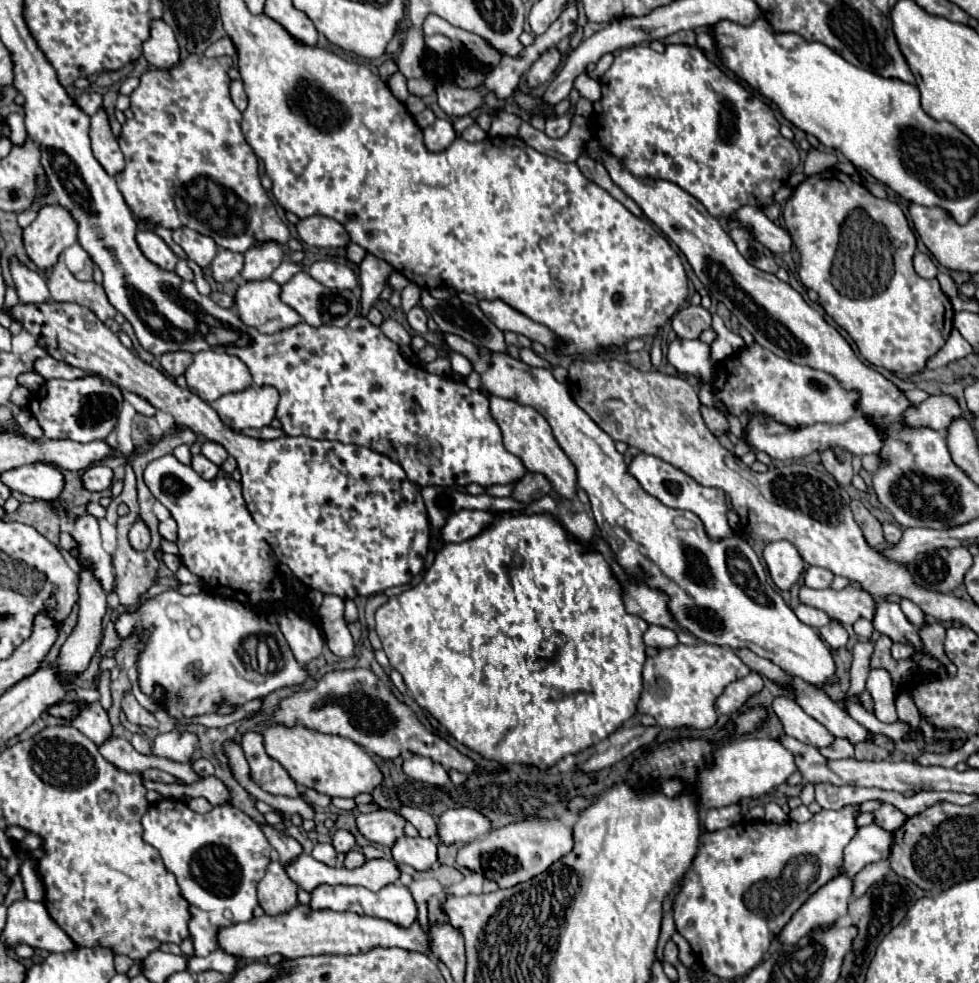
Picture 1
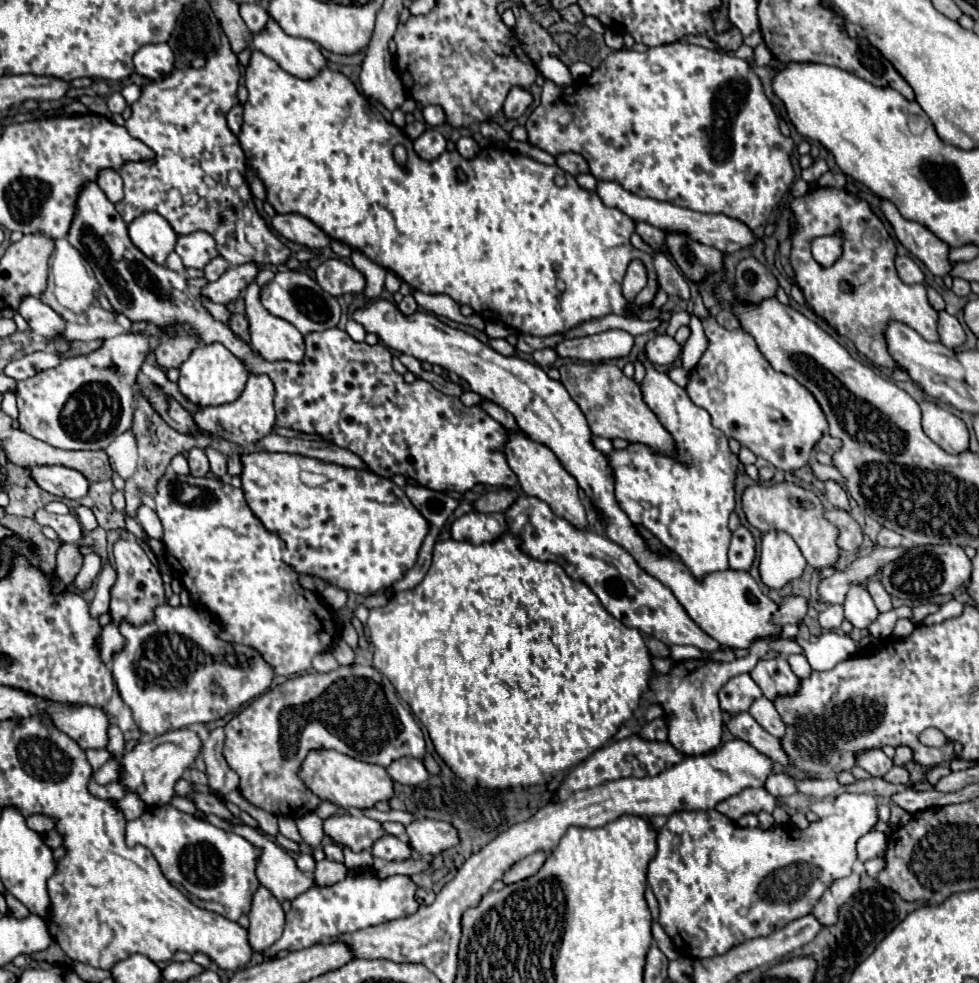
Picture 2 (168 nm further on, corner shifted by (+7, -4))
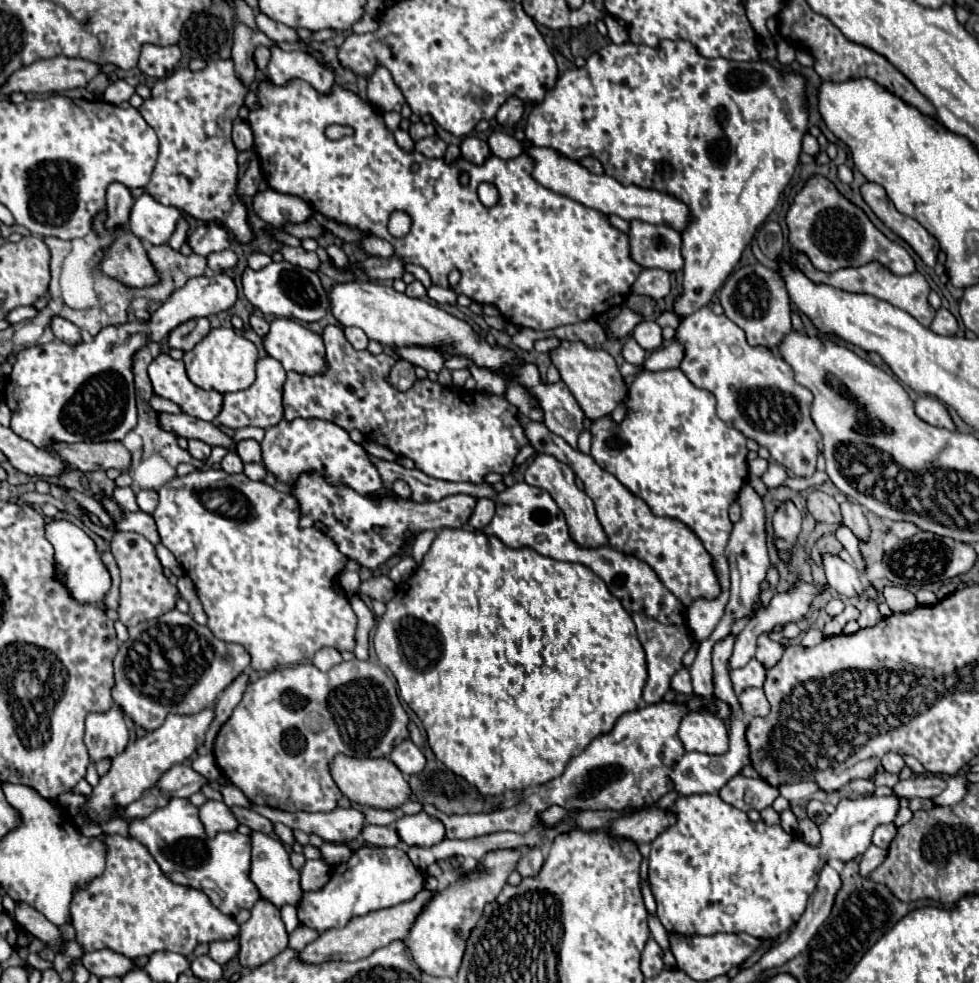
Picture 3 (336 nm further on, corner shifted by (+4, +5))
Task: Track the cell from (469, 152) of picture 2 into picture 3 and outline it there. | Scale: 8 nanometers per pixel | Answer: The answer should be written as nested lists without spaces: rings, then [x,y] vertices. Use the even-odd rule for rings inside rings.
[[[465,137],[461,143],[461,155],[471,163],[483,163],[491,155],[491,151],[485,141],[477,137]]]

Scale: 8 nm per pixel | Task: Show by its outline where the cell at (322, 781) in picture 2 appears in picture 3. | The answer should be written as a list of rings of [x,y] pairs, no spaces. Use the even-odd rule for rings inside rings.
[[[339,753],[331,759],[329,771],[333,775],[333,781],[341,789],[341,793],[361,807],[377,807],[377,809],[401,807],[411,793],[401,771],[385,757],[369,759],[369,757],[347,757]]]

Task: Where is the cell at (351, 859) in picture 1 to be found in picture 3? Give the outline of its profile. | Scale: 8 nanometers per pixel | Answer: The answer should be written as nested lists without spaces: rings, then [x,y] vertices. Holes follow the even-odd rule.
[[[313,859],[307,861],[301,869],[301,889],[303,891],[315,891],[323,887],[331,879],[331,865],[325,859]]]

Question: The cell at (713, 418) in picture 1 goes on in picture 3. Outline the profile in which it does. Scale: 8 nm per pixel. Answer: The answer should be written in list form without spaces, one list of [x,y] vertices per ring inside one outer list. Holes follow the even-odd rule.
[[[665,369],[665,371],[641,371],[633,385],[629,387],[629,399],[627,399],[627,417],[621,425],[615,425],[611,417],[603,417],[593,421],[591,433],[593,433],[593,447],[591,457],[615,475],[633,495],[643,499],[651,513],[657,517],[669,517],[685,523],[697,537],[701,537],[703,547],[711,555],[711,563],[715,569],[715,575],[721,585],[721,593],[715,599],[699,597],[691,603],[687,609],[689,615],[689,629],[693,631],[693,637],[697,641],[703,641],[711,635],[715,625],[721,621],[725,613],[725,605],[729,601],[729,563],[725,557],[725,547],[731,535],[733,523],[729,521],[729,505],[737,499],[743,483],[747,481],[747,447],[745,437],[733,429],[727,427],[715,413],[715,397],[709,391],[697,389],[681,369]]]

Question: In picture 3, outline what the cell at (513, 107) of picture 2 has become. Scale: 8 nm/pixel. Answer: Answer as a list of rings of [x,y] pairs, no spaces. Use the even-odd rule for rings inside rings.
[[[509,97],[497,111],[497,121],[501,127],[513,127],[523,117],[523,111],[525,111],[525,103],[519,97]]]

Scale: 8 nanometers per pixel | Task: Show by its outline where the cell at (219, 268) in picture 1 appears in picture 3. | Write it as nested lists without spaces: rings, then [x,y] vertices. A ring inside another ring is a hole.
[[[223,249],[223,251],[211,253],[211,255],[207,257],[207,265],[209,265],[209,269],[211,269],[213,273],[227,271],[227,269],[235,267],[235,263],[237,263],[237,257],[235,257],[235,253],[233,253],[231,249]]]

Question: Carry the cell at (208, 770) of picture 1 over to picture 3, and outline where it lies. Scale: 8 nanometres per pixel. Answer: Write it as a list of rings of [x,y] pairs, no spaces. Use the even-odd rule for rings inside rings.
[[[199,755],[195,761],[193,761],[193,769],[199,771],[201,775],[209,777],[209,779],[217,779],[221,775],[217,763],[215,763],[215,757],[213,755]]]

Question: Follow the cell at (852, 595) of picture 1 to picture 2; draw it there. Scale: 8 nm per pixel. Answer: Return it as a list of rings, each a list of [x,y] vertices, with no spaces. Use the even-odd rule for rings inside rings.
[[[840,604],[826,606],[826,610],[820,612],[820,626],[824,630],[838,630],[842,622],[844,622],[844,610]]]

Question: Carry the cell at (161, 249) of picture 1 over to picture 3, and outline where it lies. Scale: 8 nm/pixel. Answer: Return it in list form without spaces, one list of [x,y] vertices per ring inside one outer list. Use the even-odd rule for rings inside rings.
[[[143,193],[139,199],[135,199],[131,217],[129,217],[129,229],[139,237],[149,241],[151,245],[165,245],[169,237],[173,235],[177,221],[183,215],[175,207],[165,207],[161,203],[155,203],[151,195]]]

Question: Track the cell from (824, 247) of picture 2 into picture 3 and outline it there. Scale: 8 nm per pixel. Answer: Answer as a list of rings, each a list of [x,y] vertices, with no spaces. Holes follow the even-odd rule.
[[[811,177],[807,181],[787,213],[787,225],[791,249],[803,251],[819,271],[859,267],[873,259],[889,267],[895,275],[909,275],[915,271],[915,261],[911,255],[901,245],[891,243],[879,229],[875,229],[867,215],[843,195],[839,195],[825,177]]]

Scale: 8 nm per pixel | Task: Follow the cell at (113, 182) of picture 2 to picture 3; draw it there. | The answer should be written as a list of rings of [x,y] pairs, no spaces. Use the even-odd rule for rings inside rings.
[[[111,183],[107,187],[107,227],[125,227],[129,221],[129,211],[133,207],[133,197],[123,183]]]

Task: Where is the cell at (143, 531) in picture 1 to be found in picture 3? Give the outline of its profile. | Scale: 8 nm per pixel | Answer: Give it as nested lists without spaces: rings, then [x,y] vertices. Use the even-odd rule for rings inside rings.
[[[117,531],[111,539],[111,553],[121,571],[119,587],[119,621],[125,627],[133,627],[145,619],[155,619],[175,607],[177,587],[173,587],[163,575],[163,567],[155,555],[155,547],[139,533]]]

